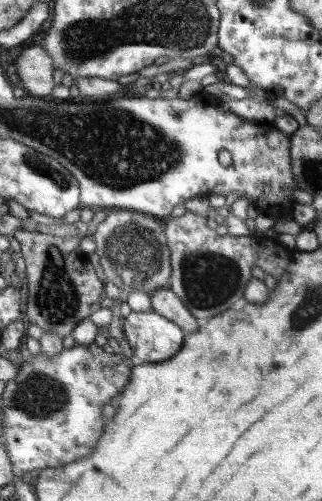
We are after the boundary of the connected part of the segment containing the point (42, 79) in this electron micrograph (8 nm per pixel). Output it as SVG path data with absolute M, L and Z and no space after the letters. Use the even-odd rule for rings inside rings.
M27 47L16 61L20 85L28 96L51 96L56 84L53 81L54 60L45 47Z

